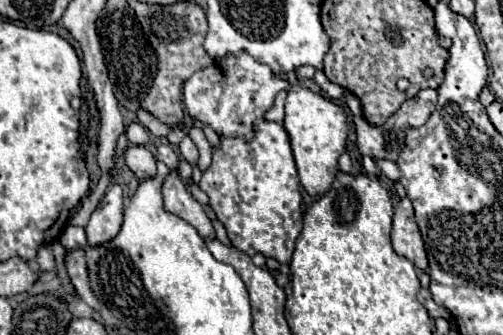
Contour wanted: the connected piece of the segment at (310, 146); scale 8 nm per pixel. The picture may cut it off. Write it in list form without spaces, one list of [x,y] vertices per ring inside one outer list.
[[[307,88],[289,90],[285,100],[285,132],[289,134],[297,172],[301,186],[309,196],[321,196],[329,190],[335,174],[337,174],[337,158],[345,150],[347,140],[347,116],[343,108],[321,94],[315,94]]]

